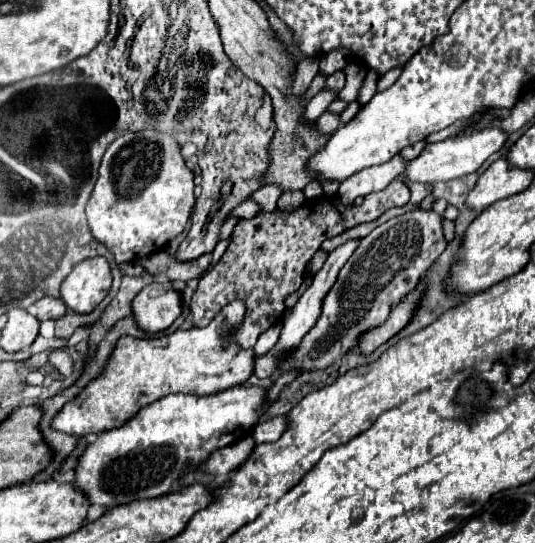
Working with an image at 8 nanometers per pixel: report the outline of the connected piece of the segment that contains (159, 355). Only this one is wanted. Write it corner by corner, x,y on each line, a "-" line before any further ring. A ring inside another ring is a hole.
243,302
227,304
207,328
177,330
170,336
141,340
125,336
117,340
113,358
105,364
101,378
95,378
81,390
81,394
69,400
61,412
51,420
51,428
69,436
89,436
103,430
121,426
133,414
137,414
149,402
155,402
167,394
197,394
209,396
237,384
243,384
253,374
253,350
245,350
233,344
227,336
227,328
233,330
245,314

